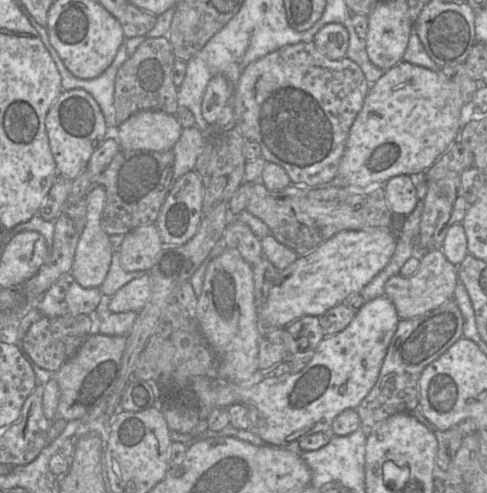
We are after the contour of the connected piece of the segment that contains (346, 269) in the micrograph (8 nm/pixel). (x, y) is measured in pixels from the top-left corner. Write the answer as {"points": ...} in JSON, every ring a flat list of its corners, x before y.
{"points":[[368,227,343,230,327,239,305,255,299,255,285,269,278,271,266,301,258,308,262,326,286,327,303,316,321,316,330,308,343,303,351,293,360,292,390,261,397,245,397,237,390,227]]}

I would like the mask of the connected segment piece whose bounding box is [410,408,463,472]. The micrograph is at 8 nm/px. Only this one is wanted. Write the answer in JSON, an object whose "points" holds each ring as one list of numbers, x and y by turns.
{"points":[[419,408,412,413,416,419,431,430,438,442,438,450,436,455,436,466,441,472,445,472,450,463,453,461,458,449,462,444,463,435,457,427,452,427,446,431,437,430,422,414]]}

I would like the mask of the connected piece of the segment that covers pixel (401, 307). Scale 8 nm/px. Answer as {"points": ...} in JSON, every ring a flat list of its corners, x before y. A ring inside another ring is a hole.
{"points":[[442,250,427,252,420,259,420,266,412,276,393,275,385,282,385,295,394,304,400,319,415,318,453,299,458,282,457,266,451,263]]}

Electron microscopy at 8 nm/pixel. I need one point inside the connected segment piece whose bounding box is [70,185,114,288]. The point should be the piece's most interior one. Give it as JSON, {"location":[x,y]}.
{"location":[93,256]}

